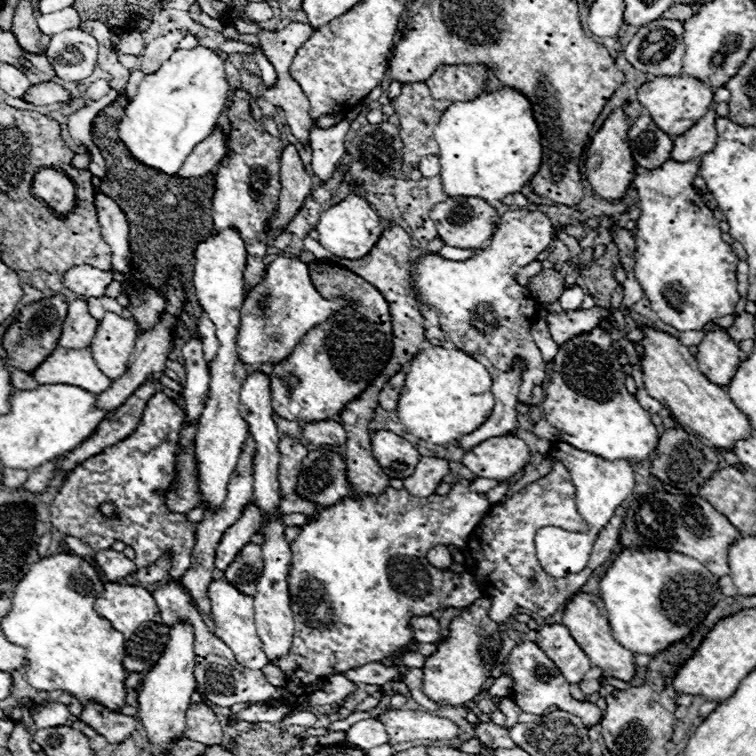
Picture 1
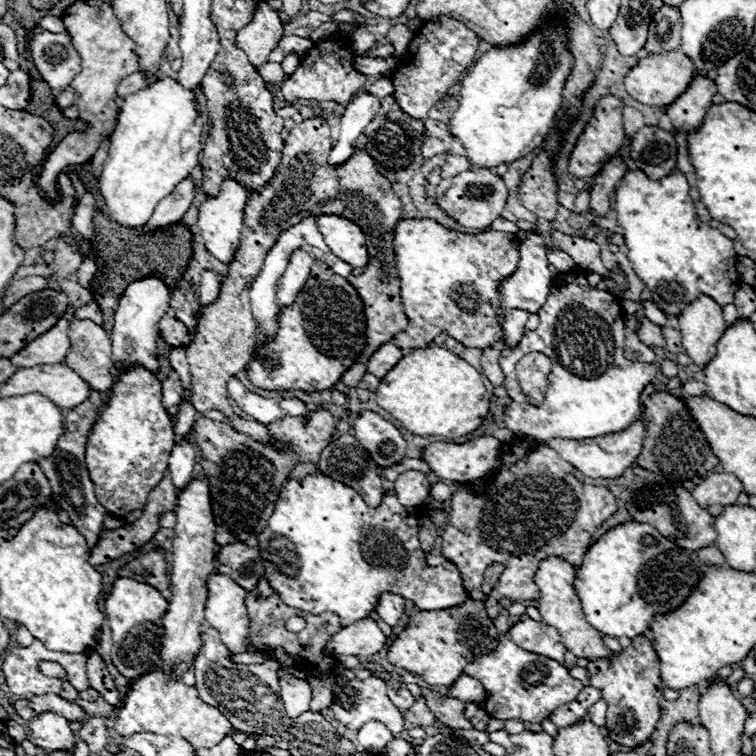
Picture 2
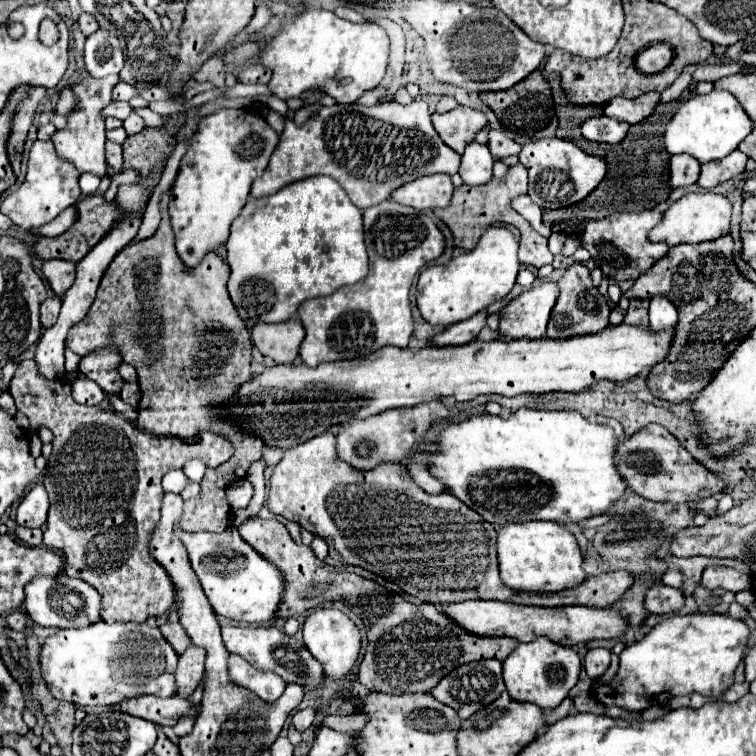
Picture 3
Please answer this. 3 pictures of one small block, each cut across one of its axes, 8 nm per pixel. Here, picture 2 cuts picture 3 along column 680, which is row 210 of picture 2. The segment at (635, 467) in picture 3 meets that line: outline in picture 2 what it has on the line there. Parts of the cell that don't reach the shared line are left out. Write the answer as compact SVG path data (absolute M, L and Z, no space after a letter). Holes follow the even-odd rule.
M470 168L452 178L444 178L436 188L436 200L440 208L444 208L462 226L480 228L480 230L486 230L496 218L500 218L506 206L506 198L508 198L508 188L504 180L498 174L494 174L490 168Z

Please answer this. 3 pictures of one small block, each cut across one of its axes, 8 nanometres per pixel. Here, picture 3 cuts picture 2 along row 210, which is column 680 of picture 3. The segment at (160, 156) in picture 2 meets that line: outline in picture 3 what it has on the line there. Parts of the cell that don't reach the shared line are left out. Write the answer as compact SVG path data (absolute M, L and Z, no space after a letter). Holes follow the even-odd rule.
M712 90L710 94L696 94L694 98L682 102L674 118L666 126L666 150L670 154L690 154L700 164L722 160L732 150L738 148L738 144L752 132L754 124L750 116L744 112L742 104L726 90Z

